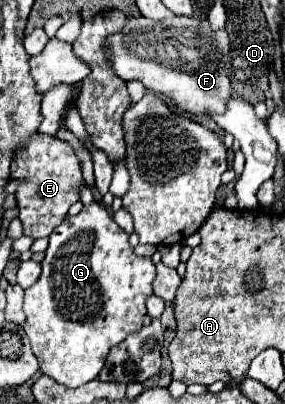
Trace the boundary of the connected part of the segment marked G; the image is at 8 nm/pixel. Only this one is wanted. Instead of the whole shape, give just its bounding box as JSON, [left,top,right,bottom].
[24,202,154,388]

